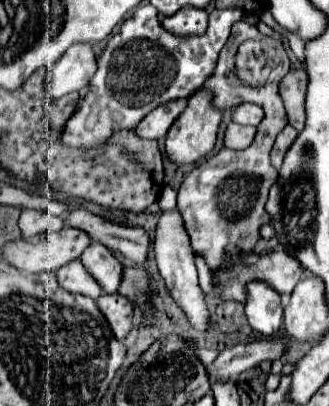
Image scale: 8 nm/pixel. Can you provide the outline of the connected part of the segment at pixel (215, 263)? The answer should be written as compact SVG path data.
M244 20L236 22L232 26L232 36L228 38L226 46L222 48L222 54L218 58L218 66L216 66L214 74L208 78L204 88L228 90L228 96L238 96L238 98L244 98L246 102L254 102L254 104L262 106L266 116L258 126L258 134L256 134L250 148L238 150L238 152L236 150L220 150L208 162L202 162L200 166L196 166L186 176L186 180L182 182L182 186L178 190L178 208L182 210L184 222L188 226L188 236L192 240L192 248L200 258L204 258L204 262L208 264L208 268L212 272L220 270L222 266L234 266L234 262L240 260L238 256L230 256L226 246L236 246L242 254L252 254L256 242L262 238L260 228L270 222L270 214L266 212L264 204L268 200L268 190L278 180L276 170L270 166L270 150L272 150L274 140L280 134L280 130L288 124L284 100L278 92L280 80L290 70L290 62L288 62L286 52L278 40L272 40L272 48L278 54L276 56L278 64L274 60L274 66L276 66L274 68L274 82L262 82L262 84L252 82L250 84L248 80L244 82L236 70L236 50L246 40L266 42L268 38L262 36L254 28L254 24L248 24Z

